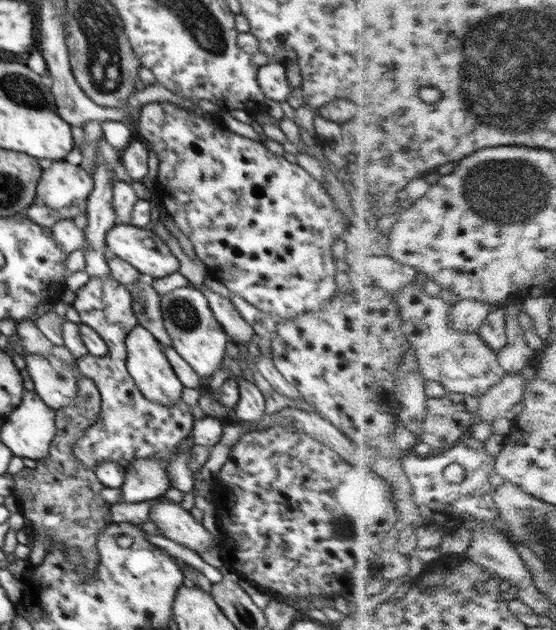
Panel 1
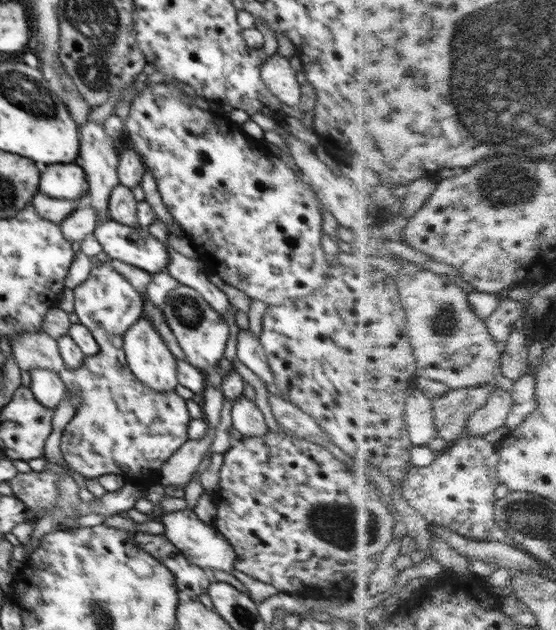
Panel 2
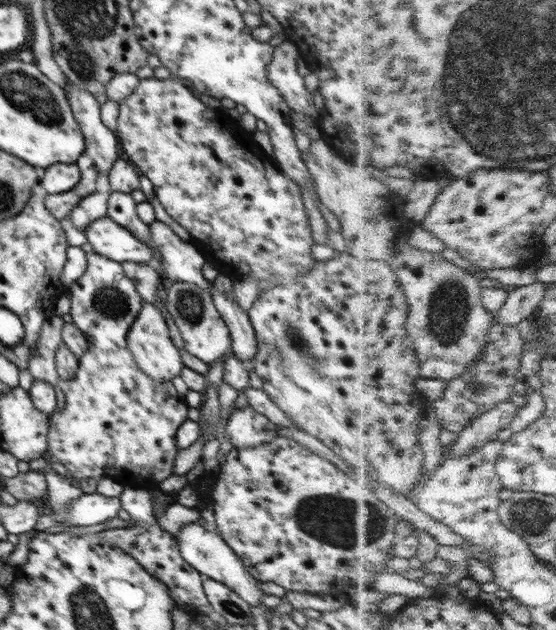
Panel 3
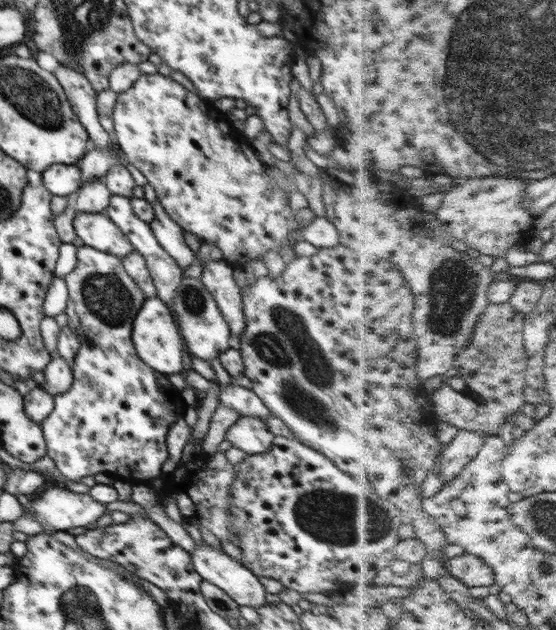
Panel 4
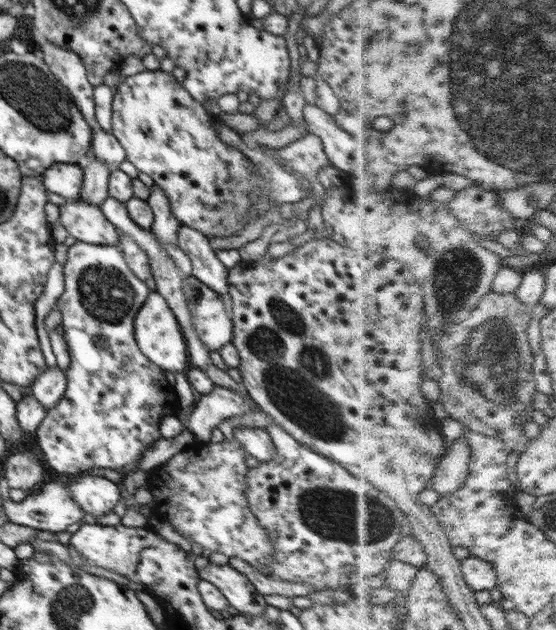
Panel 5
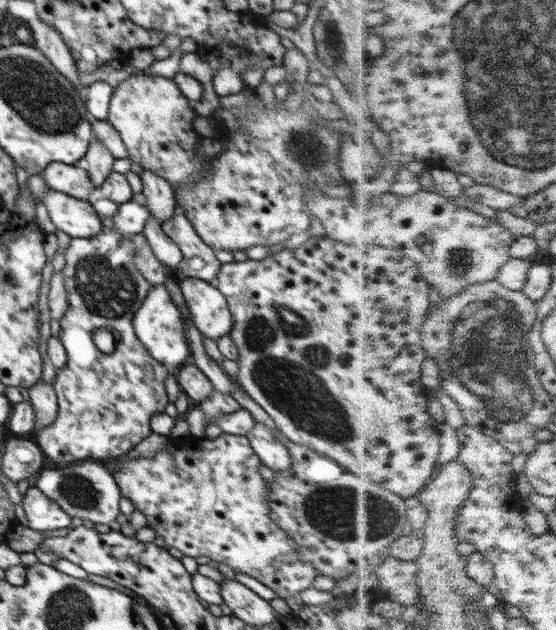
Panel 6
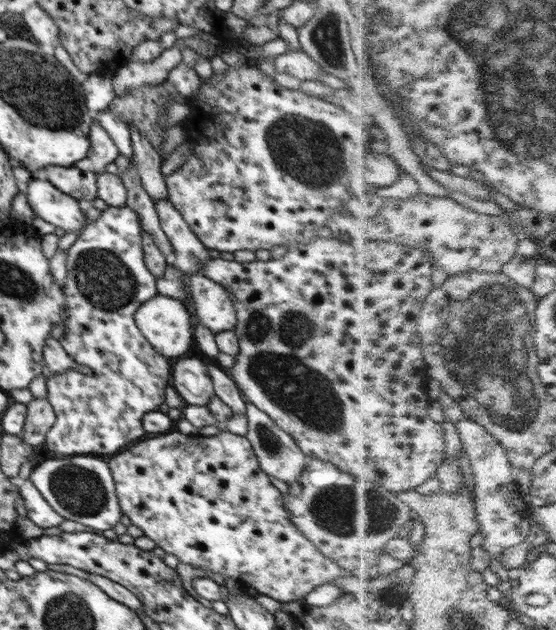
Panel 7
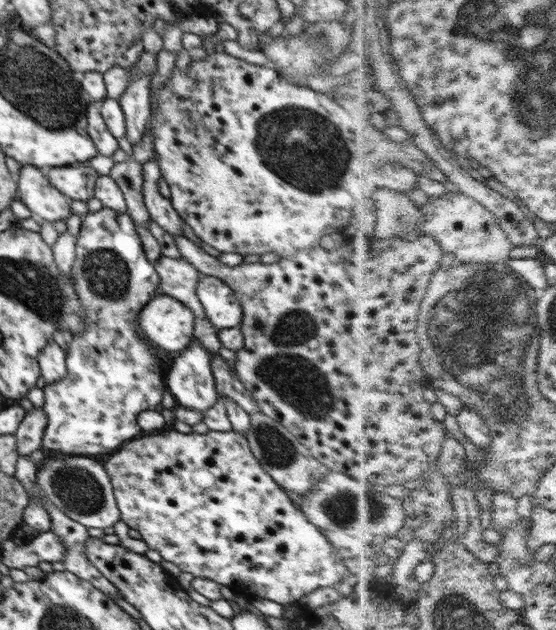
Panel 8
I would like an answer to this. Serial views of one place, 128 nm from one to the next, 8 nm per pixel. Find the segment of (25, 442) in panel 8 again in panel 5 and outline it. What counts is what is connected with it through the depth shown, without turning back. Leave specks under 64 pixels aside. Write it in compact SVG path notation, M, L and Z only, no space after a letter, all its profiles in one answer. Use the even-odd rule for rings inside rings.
M47 367L30 384L27 391L34 395L47 410L54 408L67 387L65 372L60 367Z

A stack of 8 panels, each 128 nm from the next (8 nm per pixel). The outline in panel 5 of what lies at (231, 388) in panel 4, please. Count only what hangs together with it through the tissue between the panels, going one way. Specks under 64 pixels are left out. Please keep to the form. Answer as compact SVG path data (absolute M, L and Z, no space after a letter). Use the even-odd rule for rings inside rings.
M215 385L215 387L196 403L194 409L189 409L189 417L183 428L190 430L195 435L195 441L208 443L211 440L212 429L220 427L226 418L233 416L244 416L253 411L254 401L250 402L244 395L239 395L236 391Z

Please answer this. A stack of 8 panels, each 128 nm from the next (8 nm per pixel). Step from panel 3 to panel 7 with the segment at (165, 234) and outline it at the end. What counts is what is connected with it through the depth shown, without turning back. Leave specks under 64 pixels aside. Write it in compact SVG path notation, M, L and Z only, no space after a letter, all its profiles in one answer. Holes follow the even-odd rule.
M128 124L133 150L133 168L137 170L144 190L154 202L167 198L167 184L165 176L160 173L162 164L159 152L152 147L152 143L144 138L144 133Z

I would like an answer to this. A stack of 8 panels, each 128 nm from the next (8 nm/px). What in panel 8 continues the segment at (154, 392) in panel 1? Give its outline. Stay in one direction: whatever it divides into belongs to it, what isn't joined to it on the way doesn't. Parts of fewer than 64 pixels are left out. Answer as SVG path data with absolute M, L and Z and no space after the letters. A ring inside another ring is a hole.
M160 295L148 301L139 312L139 325L162 351L184 351L194 338L194 313L179 300Z

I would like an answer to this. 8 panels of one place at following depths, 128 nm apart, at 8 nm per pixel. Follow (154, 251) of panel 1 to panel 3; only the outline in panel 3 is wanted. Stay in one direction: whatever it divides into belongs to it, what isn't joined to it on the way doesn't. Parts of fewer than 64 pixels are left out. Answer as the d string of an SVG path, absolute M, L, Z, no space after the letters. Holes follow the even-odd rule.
M103 217L92 222L84 233L96 254L116 262L151 264L153 260L153 250L143 240L110 218Z

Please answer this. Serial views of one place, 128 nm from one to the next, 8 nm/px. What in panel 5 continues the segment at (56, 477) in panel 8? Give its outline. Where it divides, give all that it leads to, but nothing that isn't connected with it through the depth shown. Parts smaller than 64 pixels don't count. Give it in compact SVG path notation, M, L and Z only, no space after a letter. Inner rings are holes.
M81 473L71 478L66 485L68 490L85 512L94 517L108 514L121 499L118 485L105 477L85 476Z

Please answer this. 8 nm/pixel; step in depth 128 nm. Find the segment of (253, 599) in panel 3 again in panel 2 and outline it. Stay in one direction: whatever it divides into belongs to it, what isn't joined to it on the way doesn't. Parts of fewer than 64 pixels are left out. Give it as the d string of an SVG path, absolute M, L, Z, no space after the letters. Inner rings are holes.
M181 510L170 513L164 513L161 516L161 523L164 525L163 536L173 545L180 554L184 556L191 564L198 566L202 570L212 569L216 574L222 577L225 573L229 576L235 576L236 571L236 554L225 539L225 536L218 531L213 525L202 522L194 510Z

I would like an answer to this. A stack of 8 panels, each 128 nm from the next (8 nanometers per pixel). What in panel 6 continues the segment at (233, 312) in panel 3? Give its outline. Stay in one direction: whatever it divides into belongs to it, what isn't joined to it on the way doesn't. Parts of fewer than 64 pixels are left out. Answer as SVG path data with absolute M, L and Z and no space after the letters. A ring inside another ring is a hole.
M176 212L172 215L172 219L161 224L162 230L179 246L181 253L184 254L184 258L191 260L193 264L188 265L188 277L200 278L212 283L215 282L216 275L220 270L221 263L216 259L214 255L215 251L210 248L201 238L198 236L196 229L185 218L181 212Z

